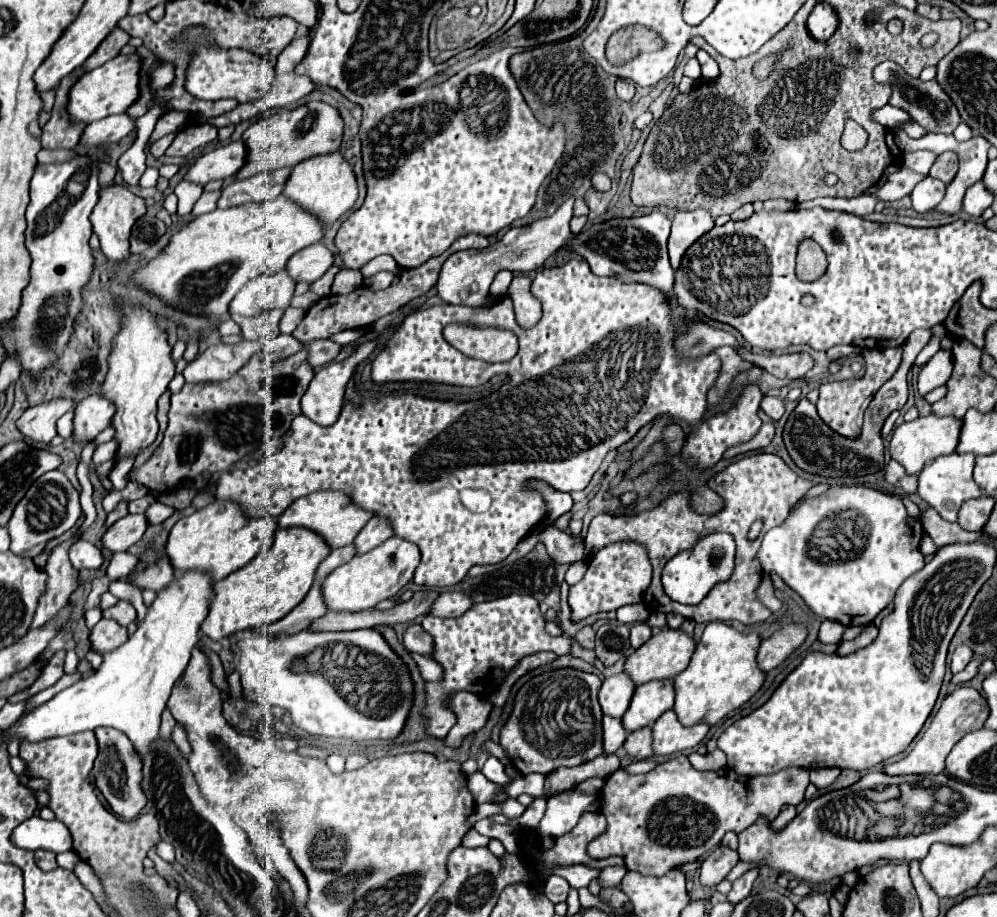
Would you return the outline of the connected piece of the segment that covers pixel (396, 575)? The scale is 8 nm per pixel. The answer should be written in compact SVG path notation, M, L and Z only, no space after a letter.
M390 537L382 545L364 555L356 555L348 563L340 565L324 579L324 603L330 611L366 611L384 599L392 599L406 583L412 581L420 563L420 549L402 537Z

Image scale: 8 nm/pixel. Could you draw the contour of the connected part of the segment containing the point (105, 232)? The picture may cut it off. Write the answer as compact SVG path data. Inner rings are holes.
M110 185L108 189L100 191L100 201L98 201L98 205L94 207L94 211L90 215L90 223L92 223L92 231L100 239L100 251L104 253L104 257L110 265L118 265L118 263L122 263L130 257L130 241L128 241L130 231L132 231L134 223L144 213L146 213L144 199L130 193L126 185Z

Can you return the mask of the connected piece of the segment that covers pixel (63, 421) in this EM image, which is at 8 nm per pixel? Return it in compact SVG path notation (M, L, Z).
M72 411L72 413L66 413L66 415L60 417L60 421L58 421L58 435L62 435L64 439L68 439L68 437L74 433L72 419L74 419L74 411Z

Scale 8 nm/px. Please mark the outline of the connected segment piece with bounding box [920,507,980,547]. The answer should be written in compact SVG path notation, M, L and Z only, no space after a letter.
M928 507L924 513L922 513L922 525L924 525L924 531L926 535L932 537L932 541L942 547L946 543L956 543L956 541L976 541L980 537L980 533L970 533L970 531L964 531L958 523L948 523L944 521L932 507Z

